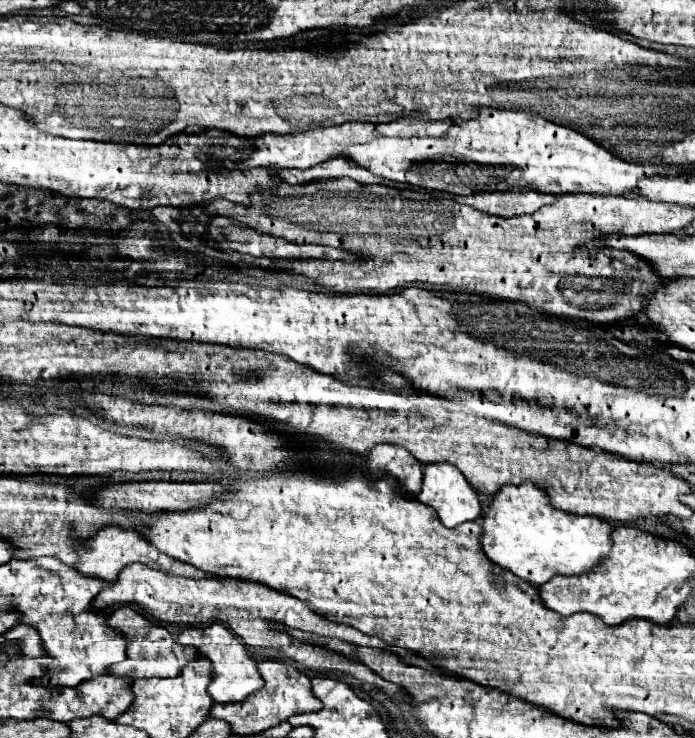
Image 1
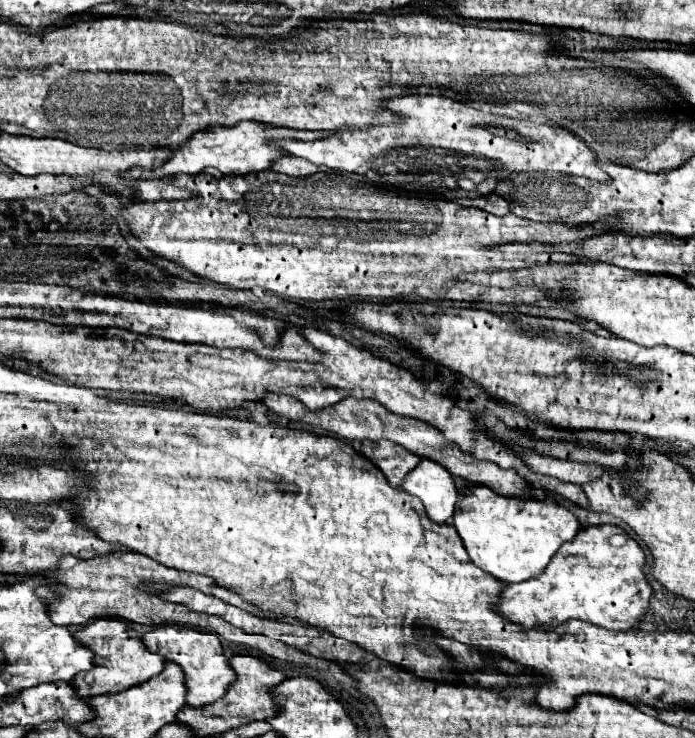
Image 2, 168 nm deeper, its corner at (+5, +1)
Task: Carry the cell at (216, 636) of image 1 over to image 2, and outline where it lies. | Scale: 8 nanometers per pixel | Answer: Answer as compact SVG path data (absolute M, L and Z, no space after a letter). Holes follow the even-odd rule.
M161 626L161 628L155 628L153 632L143 634L143 642L145 646L149 646L149 650L159 652L167 660L181 664L189 684L189 706L205 706L223 698L229 686L237 680L237 674L223 652L219 636L213 632L201 632L201 630L183 628L183 626Z

